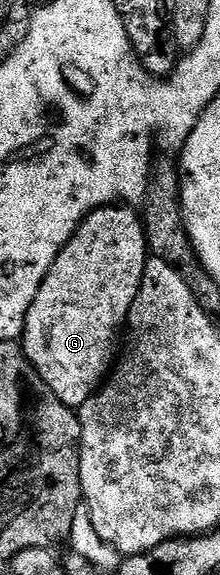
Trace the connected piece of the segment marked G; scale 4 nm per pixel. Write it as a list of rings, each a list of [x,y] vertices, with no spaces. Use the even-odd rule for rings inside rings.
[[[121,203],[105,205],[85,216],[43,279],[25,316],[23,344],[27,359],[35,371],[39,371],[43,383],[47,383],[47,387],[51,387],[51,391],[55,391],[55,395],[59,395],[67,407],[80,410],[81,405],[87,403],[87,399],[91,399],[108,378],[115,361],[113,344],[117,341],[117,332],[120,329],[122,332],[129,320],[129,312],[143,279],[146,260],[145,226],[138,210]]]

